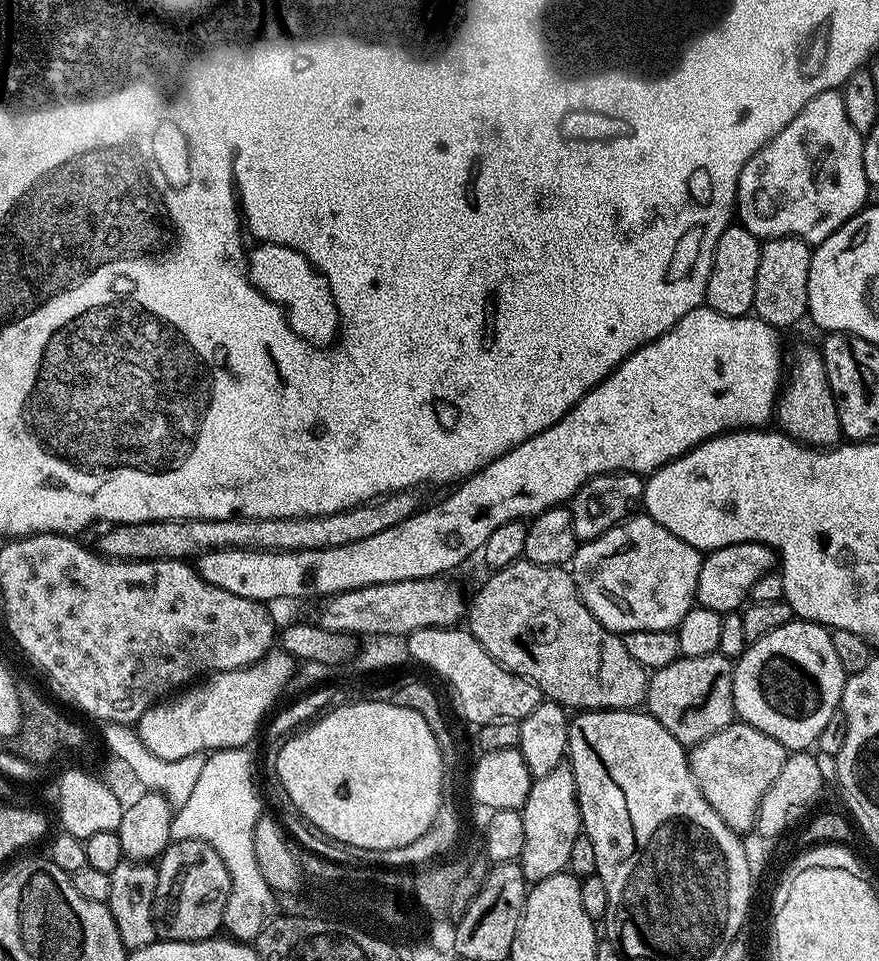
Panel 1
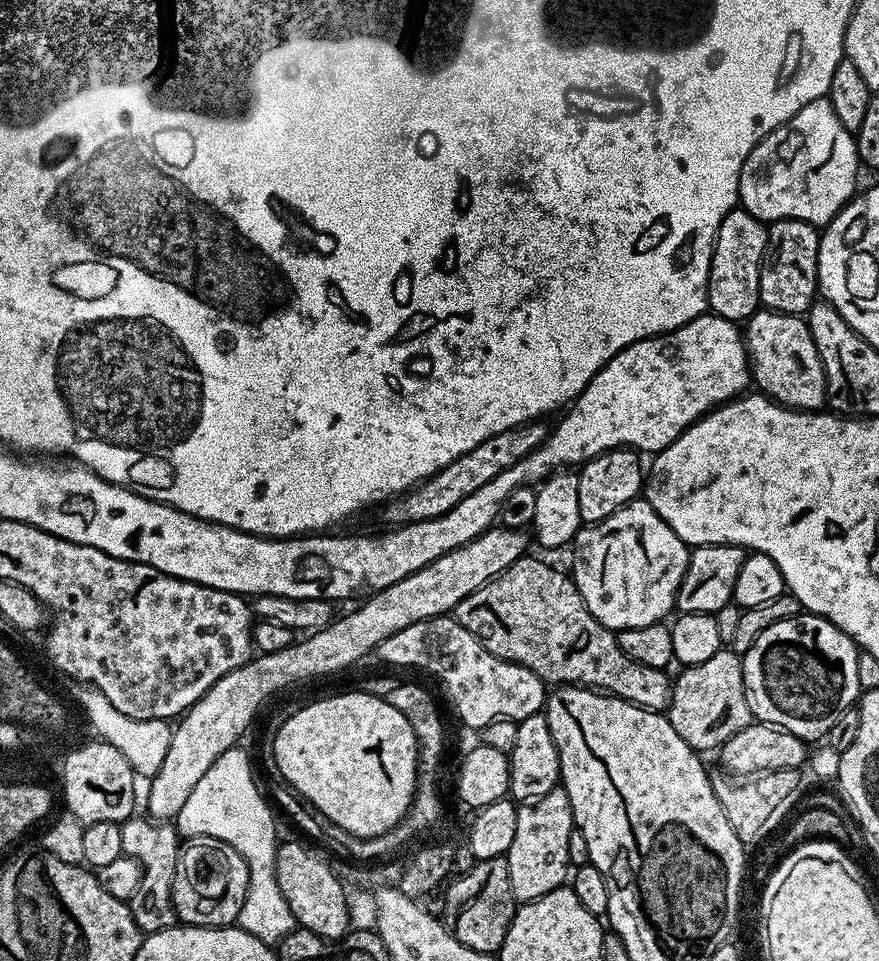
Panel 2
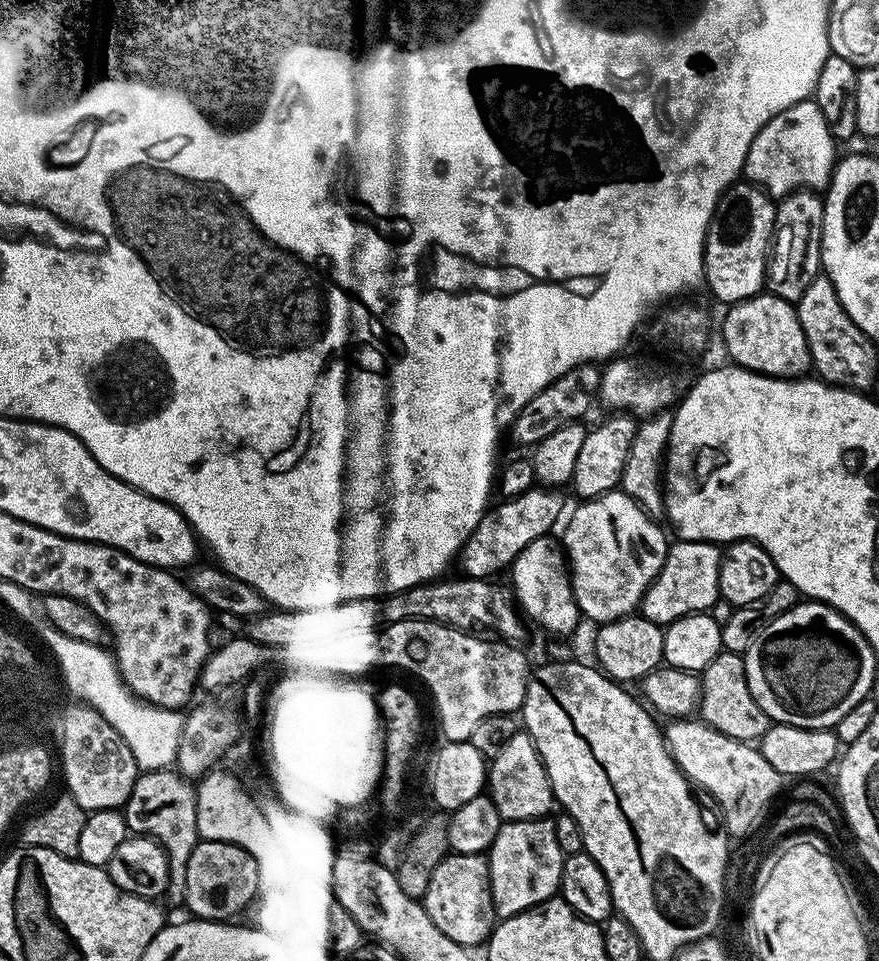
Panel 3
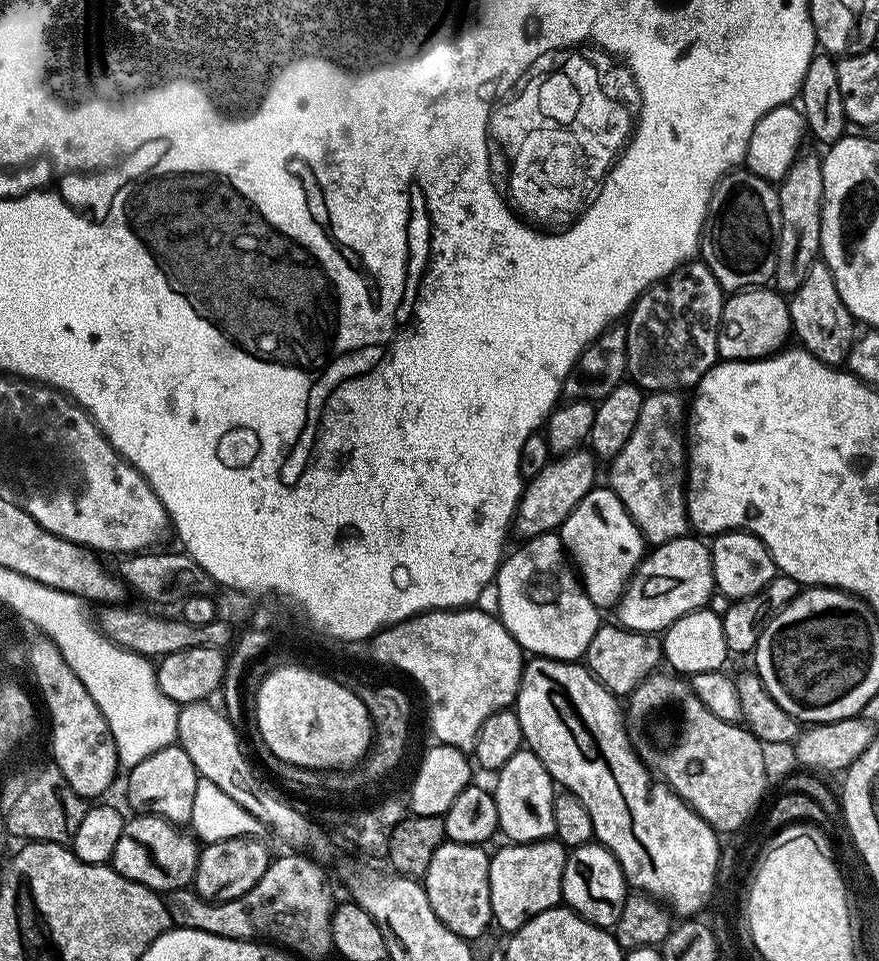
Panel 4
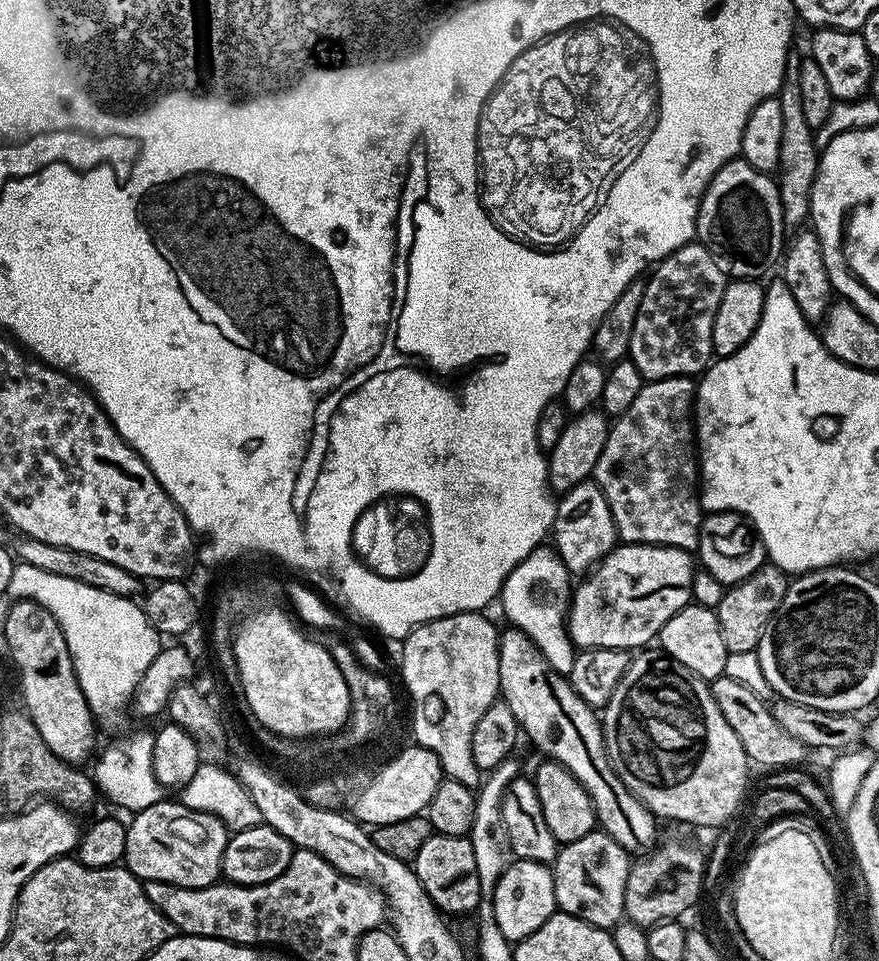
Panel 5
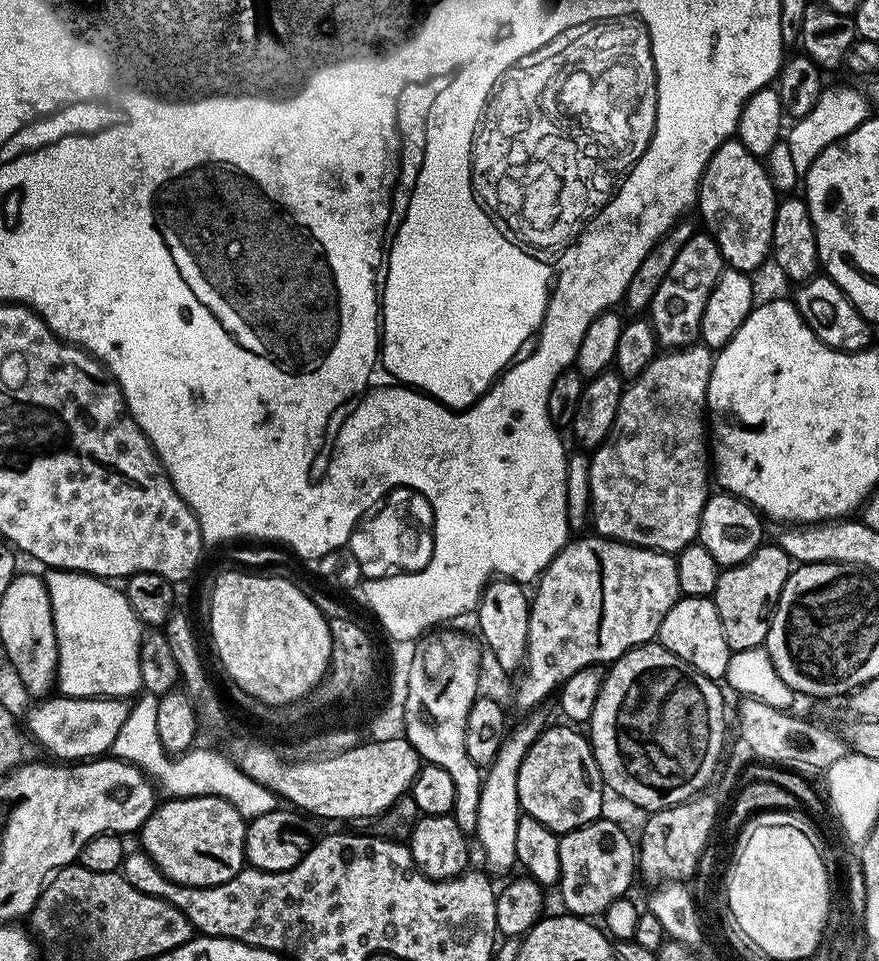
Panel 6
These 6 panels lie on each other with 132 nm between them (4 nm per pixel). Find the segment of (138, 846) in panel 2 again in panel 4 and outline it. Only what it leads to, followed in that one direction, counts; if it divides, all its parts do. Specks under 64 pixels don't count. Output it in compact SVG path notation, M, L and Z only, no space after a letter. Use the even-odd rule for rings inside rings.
M179 743L156 750L142 762L131 765L128 772L128 804L133 813L142 816L160 816L177 826L189 823L194 814L194 794L200 785L200 776L196 773L190 754L180 748Z

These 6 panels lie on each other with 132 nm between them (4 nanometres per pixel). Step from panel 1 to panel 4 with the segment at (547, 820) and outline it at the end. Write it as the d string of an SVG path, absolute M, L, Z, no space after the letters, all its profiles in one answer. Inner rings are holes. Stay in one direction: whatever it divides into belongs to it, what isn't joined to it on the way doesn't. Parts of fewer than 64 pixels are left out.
M539 840L529 844L505 843L505 848L493 851L490 856L490 906L492 907L492 923L504 934L518 931L530 918L542 914L542 910L557 907L562 900L562 874L566 866L568 852L559 840Z

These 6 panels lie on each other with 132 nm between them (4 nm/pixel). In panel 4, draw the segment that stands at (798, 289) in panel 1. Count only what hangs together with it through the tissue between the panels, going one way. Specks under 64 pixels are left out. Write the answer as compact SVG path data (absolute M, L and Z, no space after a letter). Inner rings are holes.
M801 154L790 166L783 180L779 181L780 233L774 266L775 291L791 294L806 282L806 273L821 255L820 231L822 230L822 206L824 205L824 183L822 182L821 157Z

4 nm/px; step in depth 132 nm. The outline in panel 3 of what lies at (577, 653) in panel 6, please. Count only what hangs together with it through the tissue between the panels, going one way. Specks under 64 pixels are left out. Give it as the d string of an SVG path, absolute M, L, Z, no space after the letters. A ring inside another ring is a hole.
M680 540L668 549L668 558L656 580L649 586L642 601L642 615L656 624L667 626L678 618L694 612L707 613L720 598L720 558L722 552L715 543L706 540Z

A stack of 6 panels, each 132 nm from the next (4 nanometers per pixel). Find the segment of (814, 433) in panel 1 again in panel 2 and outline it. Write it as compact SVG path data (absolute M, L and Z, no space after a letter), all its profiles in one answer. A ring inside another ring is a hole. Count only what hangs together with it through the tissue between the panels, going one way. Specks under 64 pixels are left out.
M757 310L746 322L743 333L748 346L750 376L763 395L798 412L819 412L825 407L828 387L824 367L807 319L787 316L784 312Z

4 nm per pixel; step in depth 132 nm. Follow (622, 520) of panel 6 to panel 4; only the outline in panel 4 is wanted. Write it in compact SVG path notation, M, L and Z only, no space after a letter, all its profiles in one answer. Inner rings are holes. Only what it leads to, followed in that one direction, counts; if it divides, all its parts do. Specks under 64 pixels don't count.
M648 392L642 402L642 410L638 410L638 422L634 422L634 434L618 450L618 454L607 465L607 487L618 494L618 502L626 506L626 514L638 526L649 545L674 542L674 538L689 535L688 523L688 450L686 447L686 404L680 401L680 392Z

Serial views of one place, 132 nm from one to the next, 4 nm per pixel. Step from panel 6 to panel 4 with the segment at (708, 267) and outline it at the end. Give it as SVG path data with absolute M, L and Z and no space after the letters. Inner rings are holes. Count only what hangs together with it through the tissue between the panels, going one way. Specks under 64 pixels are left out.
M693 258L687 264L680 264L676 267L669 276L665 276L663 280L659 280L652 285L647 292L643 292L637 298L635 304L632 305L627 317L626 327L628 333L626 334L626 350L628 351L628 376L631 377L635 383L639 384L641 389L648 392L680 392L688 388L688 390L695 389L702 377L704 377L712 367L718 362L718 353L716 350L716 343L718 342L718 330L720 329L720 319L722 318L722 310L724 309L724 301L726 293L721 288L720 283L714 278L714 274L710 274L710 270L704 264L704 261L699 258Z

